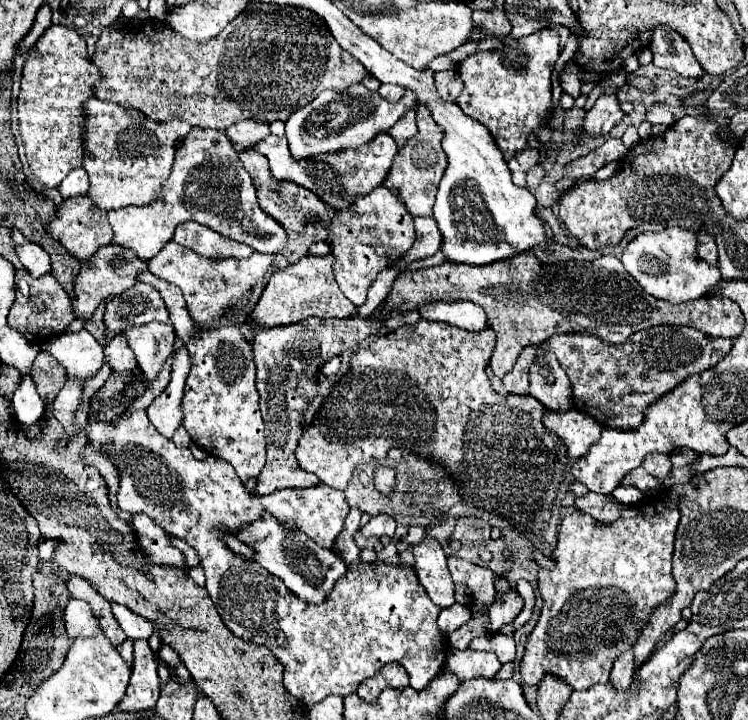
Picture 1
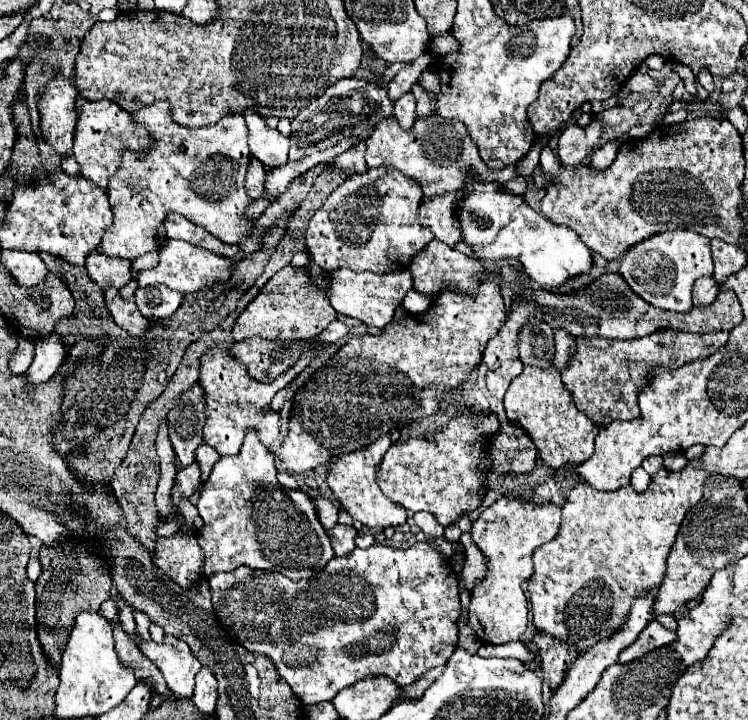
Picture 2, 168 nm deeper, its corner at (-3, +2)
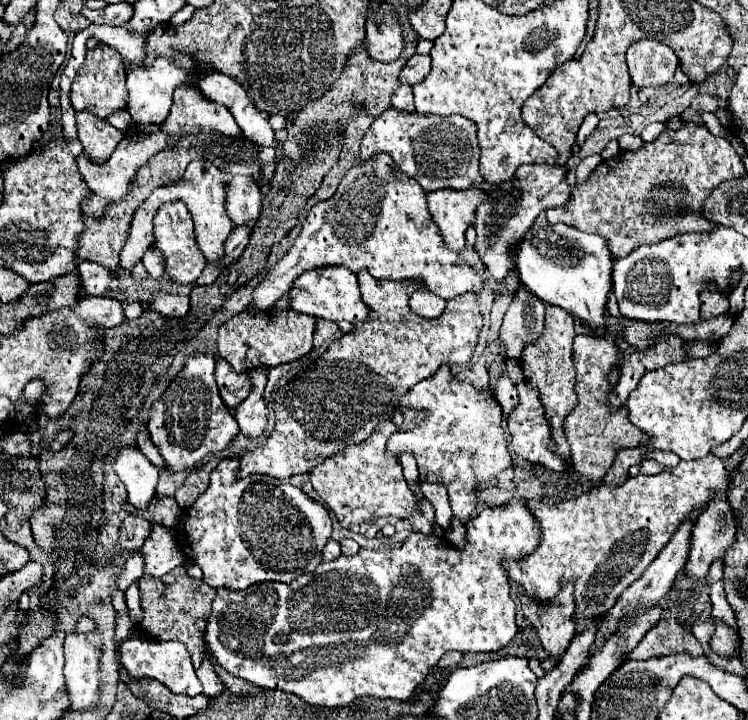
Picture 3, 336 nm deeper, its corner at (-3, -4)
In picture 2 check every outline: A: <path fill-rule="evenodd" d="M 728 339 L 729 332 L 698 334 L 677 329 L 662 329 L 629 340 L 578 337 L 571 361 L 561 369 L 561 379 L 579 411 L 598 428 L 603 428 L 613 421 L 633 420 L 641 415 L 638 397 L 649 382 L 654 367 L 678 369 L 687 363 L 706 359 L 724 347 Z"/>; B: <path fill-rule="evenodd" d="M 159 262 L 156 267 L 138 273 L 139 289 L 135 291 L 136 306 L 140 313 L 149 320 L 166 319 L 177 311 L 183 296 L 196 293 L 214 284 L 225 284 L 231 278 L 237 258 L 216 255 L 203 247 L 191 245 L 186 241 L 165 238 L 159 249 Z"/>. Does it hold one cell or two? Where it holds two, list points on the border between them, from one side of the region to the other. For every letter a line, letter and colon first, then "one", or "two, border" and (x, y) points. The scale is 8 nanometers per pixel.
A: one
B: two, border (139, 287), (153, 283), (162, 283), (176, 290), (182, 296)

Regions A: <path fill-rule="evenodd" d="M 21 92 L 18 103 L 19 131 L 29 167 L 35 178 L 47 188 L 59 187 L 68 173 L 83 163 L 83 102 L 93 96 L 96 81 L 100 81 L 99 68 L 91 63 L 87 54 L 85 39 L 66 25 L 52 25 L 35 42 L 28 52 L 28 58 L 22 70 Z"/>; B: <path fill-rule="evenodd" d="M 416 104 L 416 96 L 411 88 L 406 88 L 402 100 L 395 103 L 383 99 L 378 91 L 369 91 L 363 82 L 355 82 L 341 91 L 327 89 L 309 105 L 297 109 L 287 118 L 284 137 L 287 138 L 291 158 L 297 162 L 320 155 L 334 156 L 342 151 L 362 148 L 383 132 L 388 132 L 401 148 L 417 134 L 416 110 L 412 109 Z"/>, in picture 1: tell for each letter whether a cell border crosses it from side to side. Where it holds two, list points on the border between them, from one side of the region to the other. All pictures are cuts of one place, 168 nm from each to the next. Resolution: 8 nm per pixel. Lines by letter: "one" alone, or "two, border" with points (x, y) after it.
A: one
B: two, border (411, 108), (398, 119), (388, 131)

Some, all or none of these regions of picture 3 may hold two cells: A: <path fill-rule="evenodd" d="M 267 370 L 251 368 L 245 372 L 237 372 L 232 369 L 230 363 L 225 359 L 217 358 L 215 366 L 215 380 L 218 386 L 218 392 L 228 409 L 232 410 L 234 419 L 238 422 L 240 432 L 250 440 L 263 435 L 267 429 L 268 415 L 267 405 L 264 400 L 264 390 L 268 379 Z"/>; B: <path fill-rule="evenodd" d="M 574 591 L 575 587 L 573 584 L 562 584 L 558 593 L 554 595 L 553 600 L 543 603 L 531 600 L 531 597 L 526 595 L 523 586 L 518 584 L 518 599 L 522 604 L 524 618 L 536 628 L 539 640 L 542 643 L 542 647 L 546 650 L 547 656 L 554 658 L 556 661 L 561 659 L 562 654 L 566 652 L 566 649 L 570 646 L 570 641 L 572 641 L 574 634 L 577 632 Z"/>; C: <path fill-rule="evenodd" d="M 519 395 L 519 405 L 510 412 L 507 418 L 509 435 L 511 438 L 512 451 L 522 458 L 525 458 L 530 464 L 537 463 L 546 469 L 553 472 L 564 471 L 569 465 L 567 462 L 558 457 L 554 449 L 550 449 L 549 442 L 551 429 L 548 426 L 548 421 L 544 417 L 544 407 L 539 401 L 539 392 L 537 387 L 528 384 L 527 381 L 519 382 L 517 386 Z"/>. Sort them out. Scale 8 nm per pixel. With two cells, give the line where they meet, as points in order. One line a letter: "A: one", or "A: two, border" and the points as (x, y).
A: two, border (245, 372), (244, 374), (248, 378), (250, 385), (249, 392), (232, 411)
B: one
C: one

